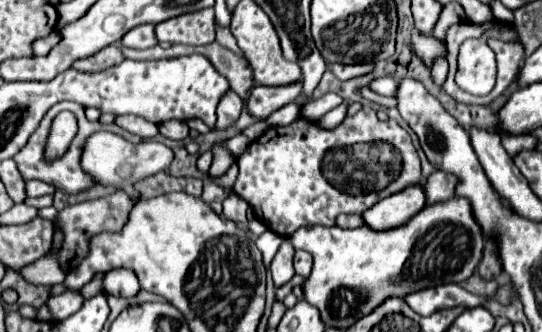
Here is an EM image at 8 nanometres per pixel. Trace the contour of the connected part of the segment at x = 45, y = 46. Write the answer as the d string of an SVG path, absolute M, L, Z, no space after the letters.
M52 32L50 36L44 36L44 38L34 40L34 42L32 42L32 52L34 52L36 56L46 56L58 42L60 42L60 36L58 36L56 32Z

